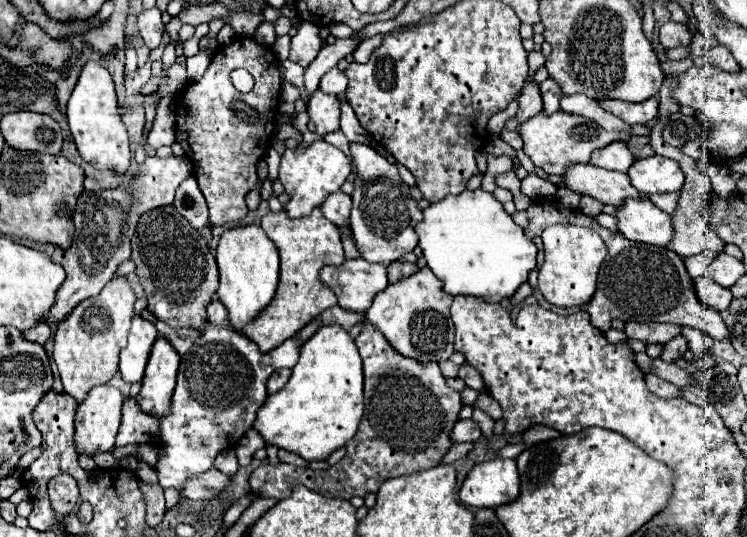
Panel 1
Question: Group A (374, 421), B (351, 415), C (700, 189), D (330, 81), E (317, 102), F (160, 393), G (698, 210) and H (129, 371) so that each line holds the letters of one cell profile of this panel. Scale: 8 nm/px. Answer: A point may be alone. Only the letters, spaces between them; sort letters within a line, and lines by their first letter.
A
B
C G
D
E
F
H

